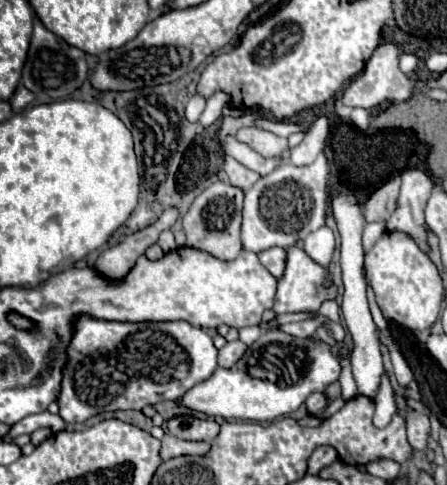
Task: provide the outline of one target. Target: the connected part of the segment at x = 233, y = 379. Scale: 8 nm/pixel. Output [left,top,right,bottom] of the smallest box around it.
[177,329,339,421]

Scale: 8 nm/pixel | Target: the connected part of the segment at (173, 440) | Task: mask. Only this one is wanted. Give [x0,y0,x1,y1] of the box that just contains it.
[161,435,209,459]

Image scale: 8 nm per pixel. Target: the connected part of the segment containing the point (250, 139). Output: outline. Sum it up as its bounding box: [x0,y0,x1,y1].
[235,127,289,157]

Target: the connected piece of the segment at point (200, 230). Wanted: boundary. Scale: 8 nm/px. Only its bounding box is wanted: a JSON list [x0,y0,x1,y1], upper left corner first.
[183,181,243,261]

